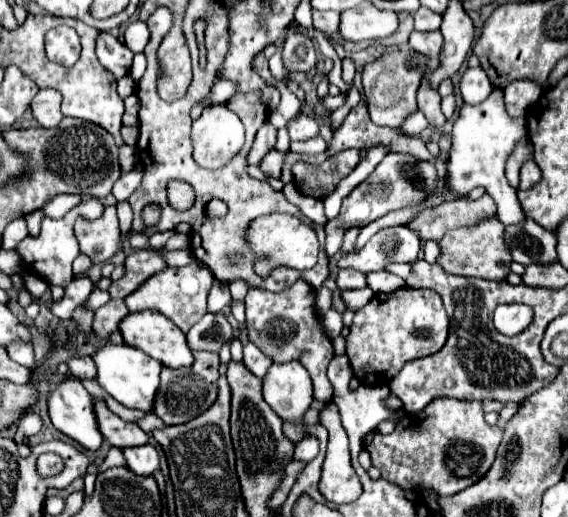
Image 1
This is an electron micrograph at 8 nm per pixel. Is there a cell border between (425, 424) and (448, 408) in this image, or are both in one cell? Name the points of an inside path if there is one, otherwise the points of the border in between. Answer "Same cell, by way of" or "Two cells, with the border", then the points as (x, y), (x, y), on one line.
Same cell, by way of (438, 421)

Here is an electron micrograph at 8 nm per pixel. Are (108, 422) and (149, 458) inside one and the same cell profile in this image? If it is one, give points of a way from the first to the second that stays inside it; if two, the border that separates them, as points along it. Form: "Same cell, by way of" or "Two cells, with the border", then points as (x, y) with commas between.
Two cells, with the border (123, 450), (131, 447), (140, 447), (141, 445), (148, 444)

